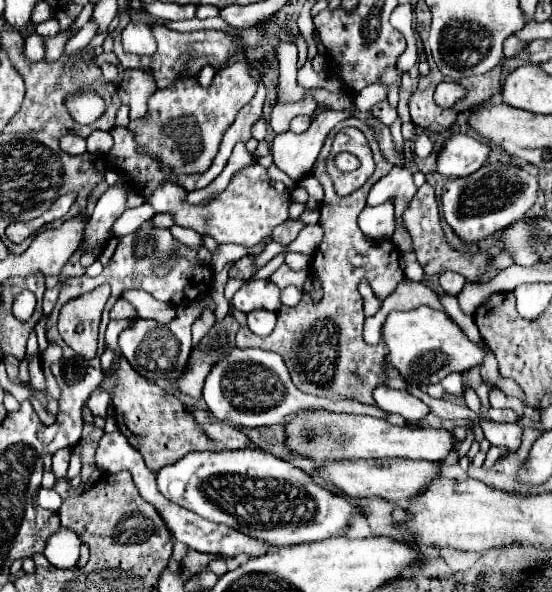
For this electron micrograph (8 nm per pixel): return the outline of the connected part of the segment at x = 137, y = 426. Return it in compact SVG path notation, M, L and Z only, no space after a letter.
M124 358L118 360L116 370L120 376L116 390L112 392L116 422L128 442L142 454L148 468L158 472L168 464L176 464L180 458L194 450L218 452L216 442L206 436L204 428L194 420L192 412L186 410L186 406L174 394L144 380Z

